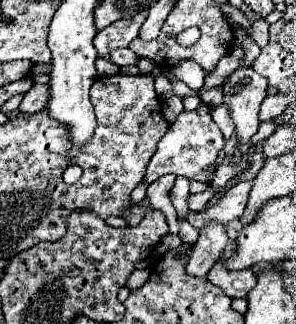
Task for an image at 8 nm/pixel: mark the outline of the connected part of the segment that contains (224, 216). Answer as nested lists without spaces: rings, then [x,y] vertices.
[[[253,179],[249,181],[239,181],[237,185],[233,185],[213,207],[209,207],[203,213],[189,213],[187,219],[193,227],[203,227],[209,219],[217,221],[217,223],[229,223],[233,219],[239,219],[243,215],[243,209],[247,207],[247,197],[251,191]]]

